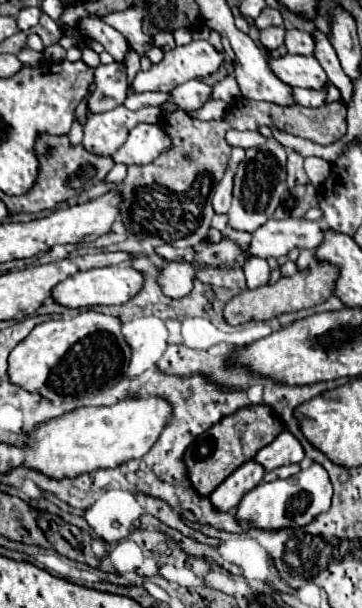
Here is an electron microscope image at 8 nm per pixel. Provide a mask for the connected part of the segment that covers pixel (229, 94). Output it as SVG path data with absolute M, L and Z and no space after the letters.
M226 76L222 82L218 82L214 86L214 94L212 94L216 100L224 100L228 104L232 104L238 96L240 96L240 90L238 90L238 82L234 76Z

